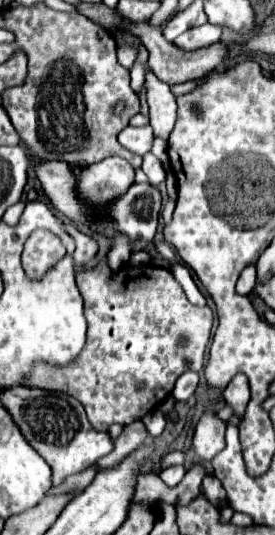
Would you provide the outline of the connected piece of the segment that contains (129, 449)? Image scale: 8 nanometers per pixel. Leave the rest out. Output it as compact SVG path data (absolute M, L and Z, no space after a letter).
M134 422L134 424L126 426L124 432L120 434L120 438L114 440L114 450L96 462L96 470L100 472L100 470L112 468L114 464L118 466L126 456L130 456L134 450L138 450L146 440L148 440L148 432L142 422Z

